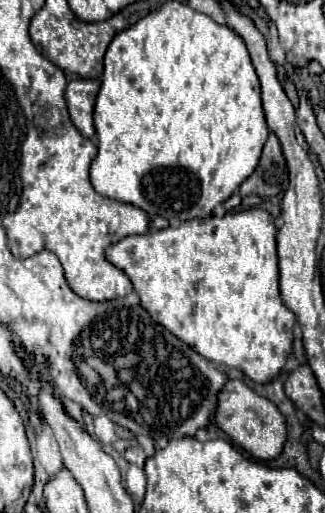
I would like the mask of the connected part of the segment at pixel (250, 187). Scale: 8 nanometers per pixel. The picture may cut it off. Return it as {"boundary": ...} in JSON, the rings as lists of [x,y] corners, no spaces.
{"boundary":[[[271,132],[255,172],[241,184],[239,192],[241,196],[257,194],[261,198],[271,198],[271,196],[277,196],[279,192],[285,192],[287,186],[289,186],[287,162],[281,152],[281,144],[277,136]]]}

